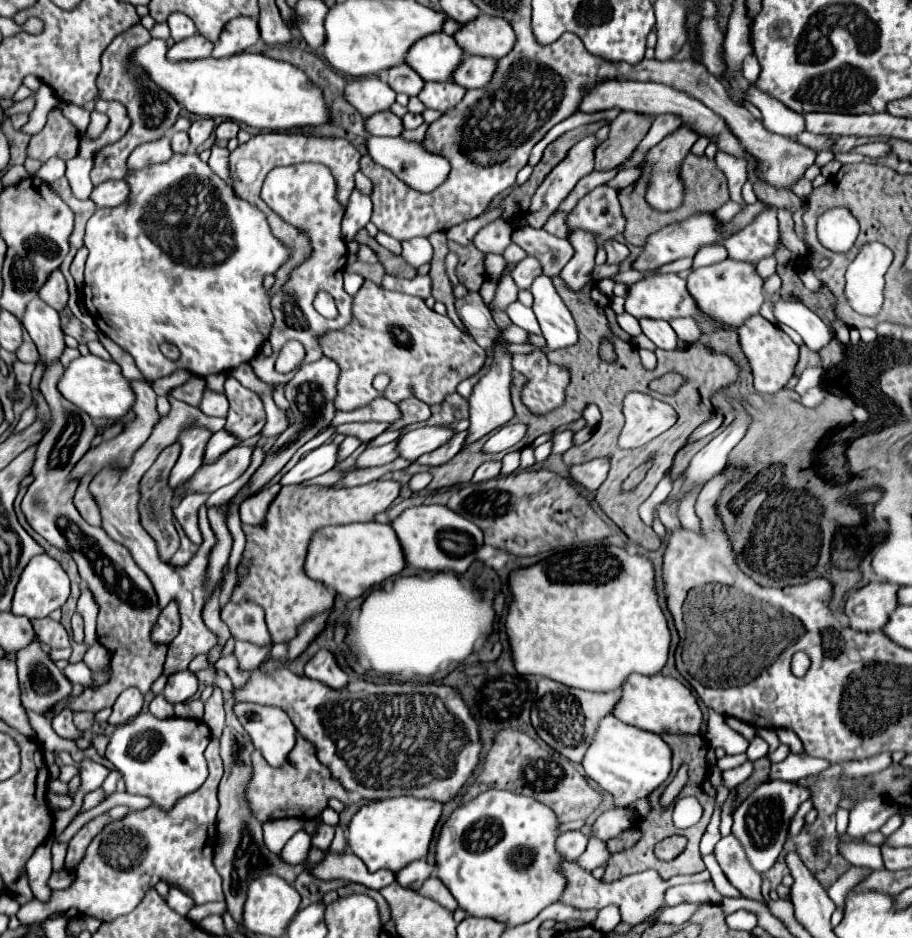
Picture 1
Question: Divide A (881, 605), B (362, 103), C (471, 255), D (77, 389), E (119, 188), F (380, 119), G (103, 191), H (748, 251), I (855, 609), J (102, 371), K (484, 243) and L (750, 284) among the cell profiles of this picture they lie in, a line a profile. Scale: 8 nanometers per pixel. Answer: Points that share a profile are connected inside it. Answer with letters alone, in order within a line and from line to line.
A I
B
C
D J
E G
F
H
K
L

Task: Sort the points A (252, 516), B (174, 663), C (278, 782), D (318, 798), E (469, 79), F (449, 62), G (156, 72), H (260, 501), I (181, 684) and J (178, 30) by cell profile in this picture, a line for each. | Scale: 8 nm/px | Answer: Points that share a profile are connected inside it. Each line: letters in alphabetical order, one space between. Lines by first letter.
A H
B
C D
E
F
G
I
J

